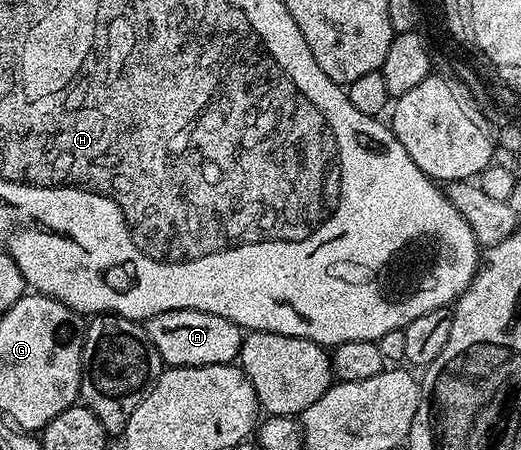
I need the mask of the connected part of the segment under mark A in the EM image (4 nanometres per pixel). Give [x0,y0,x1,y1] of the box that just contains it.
[147,310,241,367]

